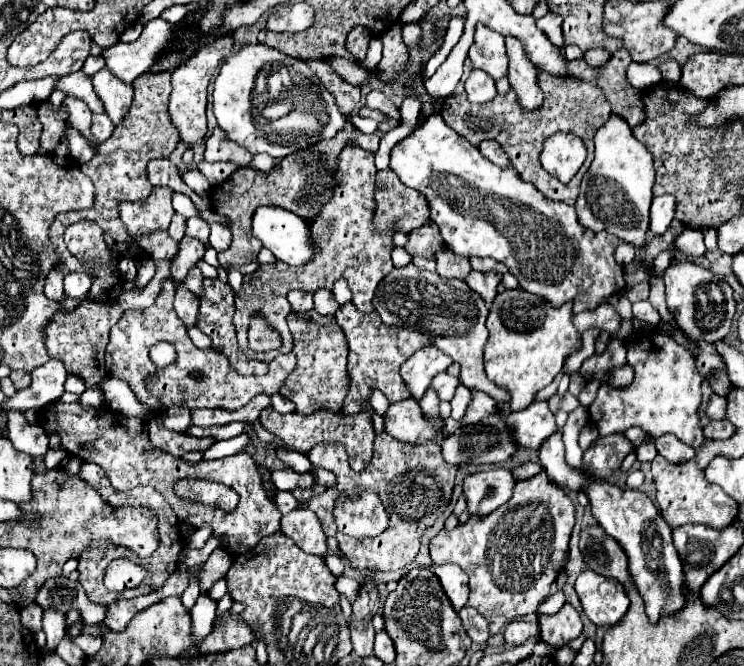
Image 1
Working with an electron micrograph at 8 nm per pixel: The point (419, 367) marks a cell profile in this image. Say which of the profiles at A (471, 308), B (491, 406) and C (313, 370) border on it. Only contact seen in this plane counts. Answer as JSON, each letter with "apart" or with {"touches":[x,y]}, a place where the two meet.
{"A":{"touches":[442,351]},"B":"apart","C":"apart"}

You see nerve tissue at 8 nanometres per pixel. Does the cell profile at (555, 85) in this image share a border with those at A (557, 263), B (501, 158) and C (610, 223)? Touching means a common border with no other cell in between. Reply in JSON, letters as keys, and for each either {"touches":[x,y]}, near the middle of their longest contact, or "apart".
{"A":{"touches":[538,188]},"B":{"touches":[501,147]},"C":{"touches":[597,130]}}

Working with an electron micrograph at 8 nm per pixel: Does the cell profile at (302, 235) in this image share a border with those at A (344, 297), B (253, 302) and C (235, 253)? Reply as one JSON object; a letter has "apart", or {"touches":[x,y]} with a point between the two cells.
{"A":"apart","B":{"touches":[313,255]},"C":{"touches":[273,206]}}

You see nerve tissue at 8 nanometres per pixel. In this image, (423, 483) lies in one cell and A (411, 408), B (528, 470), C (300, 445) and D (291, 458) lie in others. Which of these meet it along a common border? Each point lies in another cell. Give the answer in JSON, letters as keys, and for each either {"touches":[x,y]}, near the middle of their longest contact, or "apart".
{"A":{"touches":[409,442]},"B":"apart","C":{"touches":[346,453]},"D":{"touches":[309,459]}}

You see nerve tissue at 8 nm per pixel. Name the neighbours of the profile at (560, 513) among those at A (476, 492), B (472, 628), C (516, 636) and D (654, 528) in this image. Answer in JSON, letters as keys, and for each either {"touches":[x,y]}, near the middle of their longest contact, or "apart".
{"A":{"touches":[498,506]},"B":{"touches":[482,615]},"C":{"touches":[509,622]},"D":{"touches":[552,483]}}

